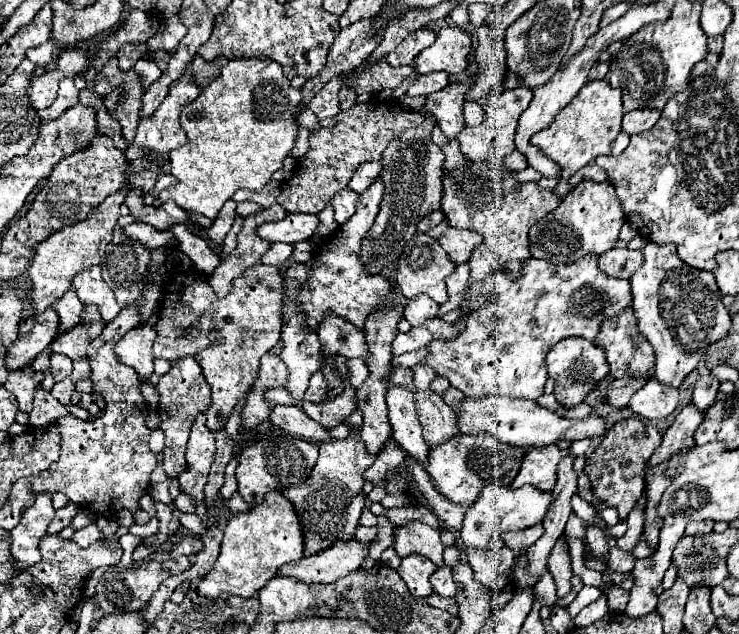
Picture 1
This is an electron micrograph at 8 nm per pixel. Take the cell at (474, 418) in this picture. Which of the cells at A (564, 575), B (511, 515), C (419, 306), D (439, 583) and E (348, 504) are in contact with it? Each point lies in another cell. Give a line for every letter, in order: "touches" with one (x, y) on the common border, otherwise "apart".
A: apart
B: apart
C: apart
D: apart
E: apart

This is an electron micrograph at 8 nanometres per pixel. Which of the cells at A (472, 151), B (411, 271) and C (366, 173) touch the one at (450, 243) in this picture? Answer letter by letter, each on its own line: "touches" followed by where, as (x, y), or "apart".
A: apart
B: touches (445, 252)
C: apart

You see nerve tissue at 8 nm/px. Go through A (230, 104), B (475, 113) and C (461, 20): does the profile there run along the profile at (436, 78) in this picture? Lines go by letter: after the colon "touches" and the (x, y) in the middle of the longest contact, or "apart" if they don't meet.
A: apart
B: apart
C: apart

